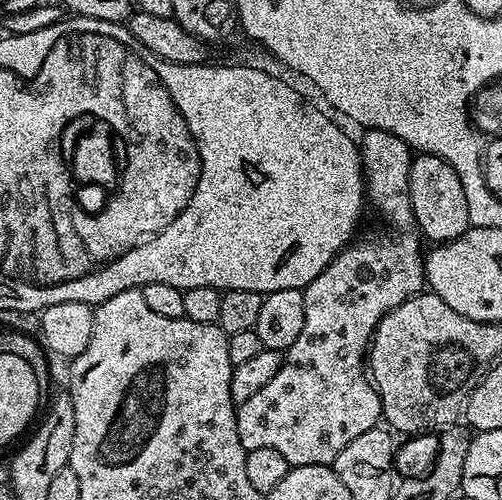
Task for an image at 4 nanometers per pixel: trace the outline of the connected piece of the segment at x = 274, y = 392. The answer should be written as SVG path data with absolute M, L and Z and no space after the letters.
M377 128L367 129L363 135L364 141L361 139L358 147L367 203L371 207L373 204L380 211L381 218L400 232L376 232L373 236L361 235L353 239L328 263L326 270L322 270L322 274L314 278L314 282L304 287L302 291L306 302L306 322L302 322L302 334L298 334L294 346L288 348L285 362L278 374L274 374L267 386L262 386L258 394L253 394L236 410L238 438L242 438L245 452L270 446L270 450L278 450L278 454L282 454L282 458L286 458L290 466L331 466L334 458L342 454L342 446L354 442L358 434L366 434L366 430L381 423L380 395L366 371L366 353L372 342L372 331L387 312L417 295L426 284L425 253L420 252L421 237L412 229L414 221L408 193L413 149L402 142L402 138Z

